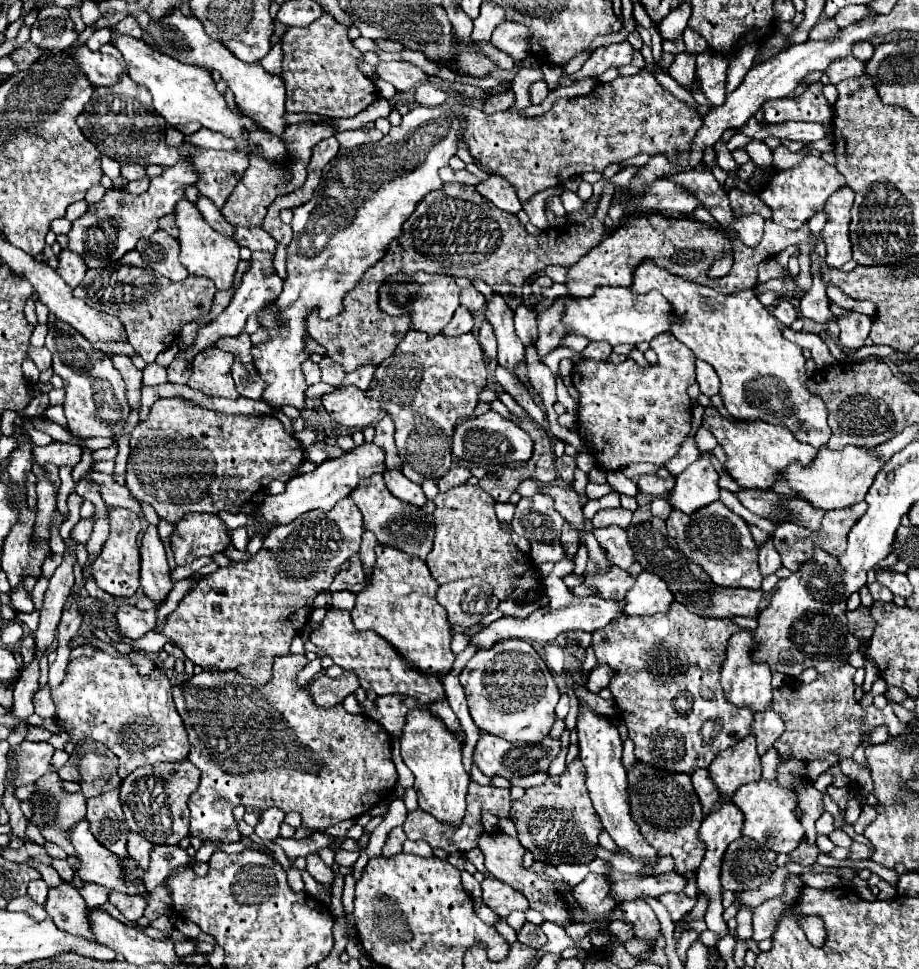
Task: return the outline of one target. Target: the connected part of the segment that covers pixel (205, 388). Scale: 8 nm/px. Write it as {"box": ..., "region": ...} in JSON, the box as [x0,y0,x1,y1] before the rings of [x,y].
{"box":[188,346,240,400],"region":[[[214,346],[204,348],[194,356],[192,376],[188,380],[188,386],[212,398],[232,398],[232,400],[240,398],[230,374],[232,362],[234,354],[222,352]]]}

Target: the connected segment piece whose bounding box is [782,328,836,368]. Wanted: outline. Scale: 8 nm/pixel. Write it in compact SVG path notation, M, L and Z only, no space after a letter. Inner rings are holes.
M782 328L782 336L788 338L790 342L796 342L802 348L808 348L812 352L812 358L818 368L828 368L836 362L834 356L830 354L826 342L818 334L804 334L804 332L794 332L792 328Z

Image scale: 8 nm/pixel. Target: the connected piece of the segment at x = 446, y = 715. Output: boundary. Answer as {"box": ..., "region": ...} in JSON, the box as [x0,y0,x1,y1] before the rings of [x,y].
{"box":[429,699,466,743],"region":[[[446,699],[431,704],[429,709],[432,713],[439,716],[444,721],[447,728],[452,731],[456,737],[458,737],[463,743],[466,742],[466,734],[464,734],[457,716],[450,708],[450,705]]]}

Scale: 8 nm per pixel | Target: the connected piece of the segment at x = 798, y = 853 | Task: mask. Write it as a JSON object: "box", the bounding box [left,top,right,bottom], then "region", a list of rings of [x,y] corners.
{"box":[790,836,820,866],"region":[[[804,836],[802,842],[800,842],[800,846],[790,852],[790,862],[798,862],[802,866],[812,866],[816,862],[818,854],[820,854],[818,846],[816,844],[808,844],[808,840]]]}

